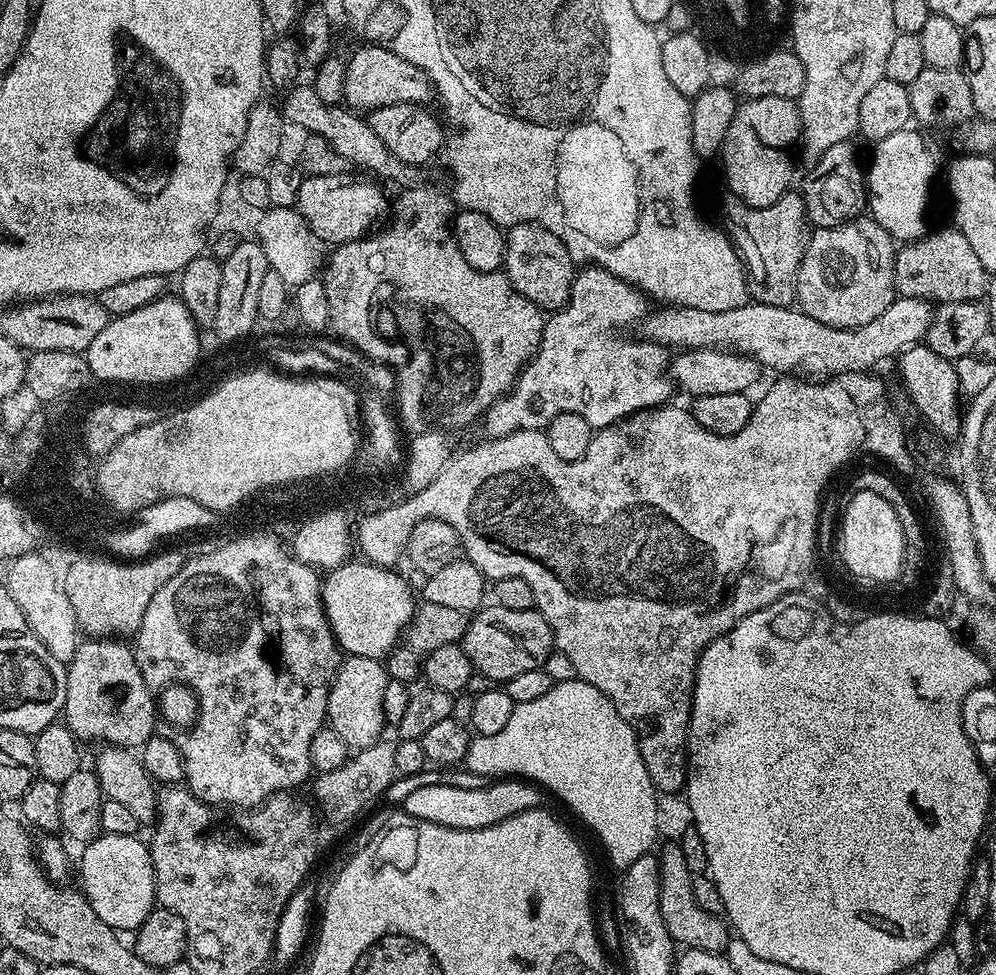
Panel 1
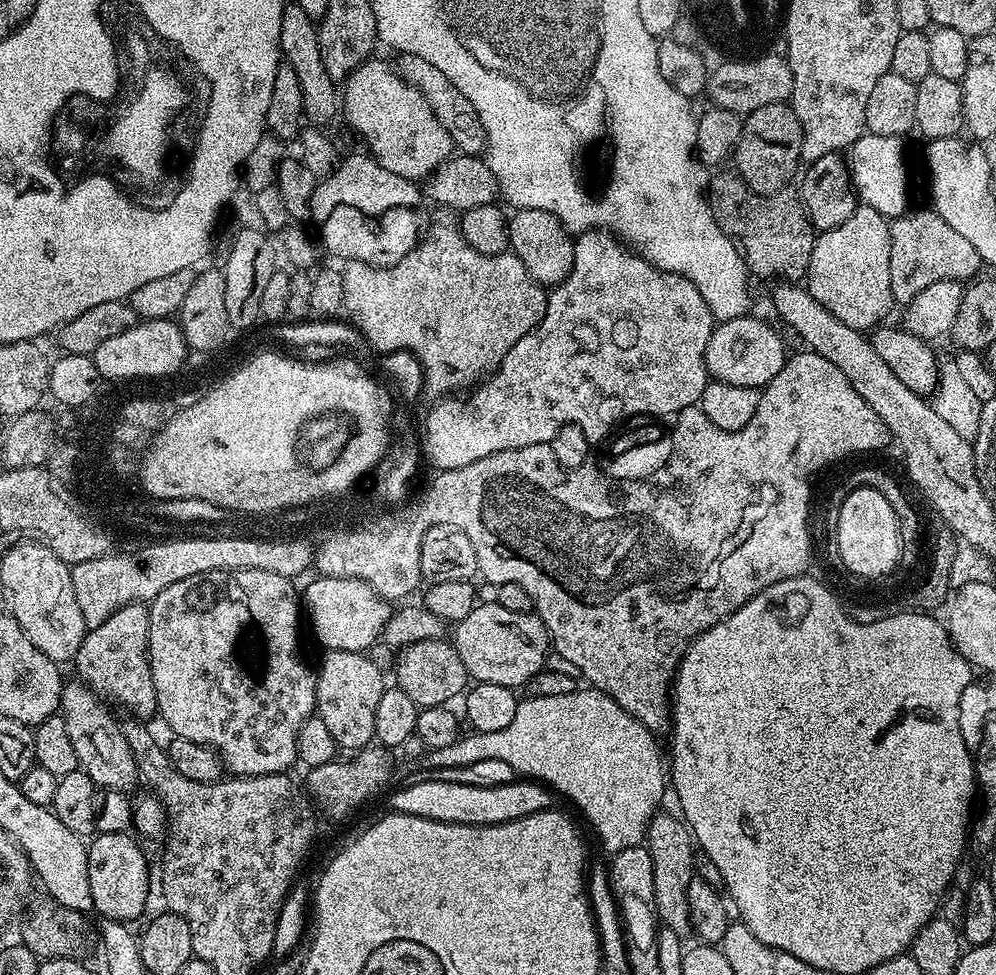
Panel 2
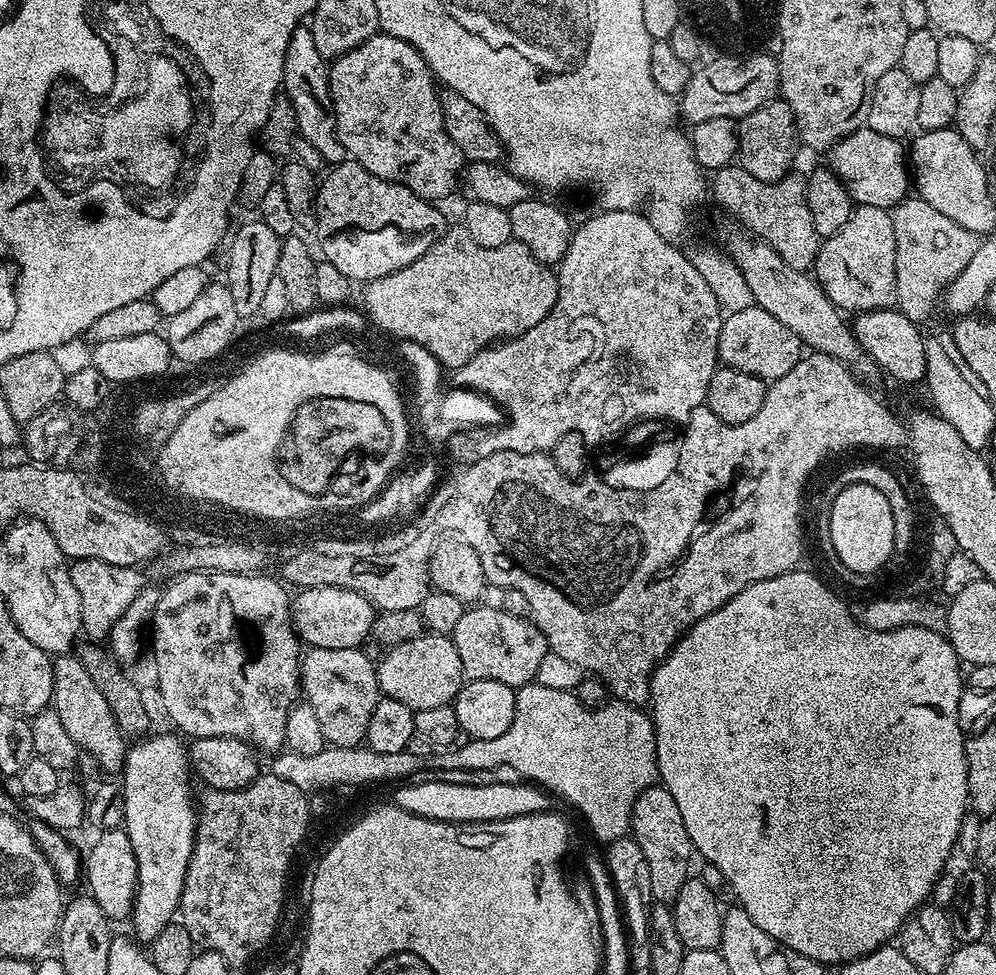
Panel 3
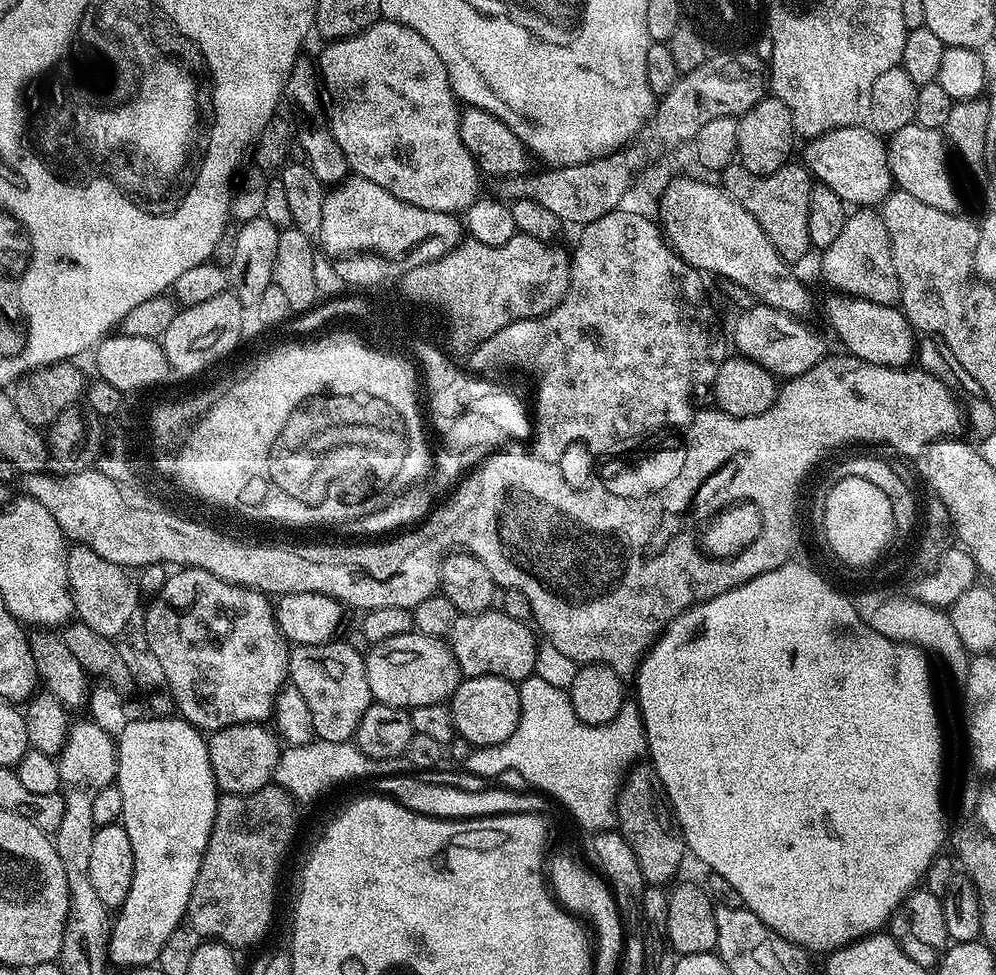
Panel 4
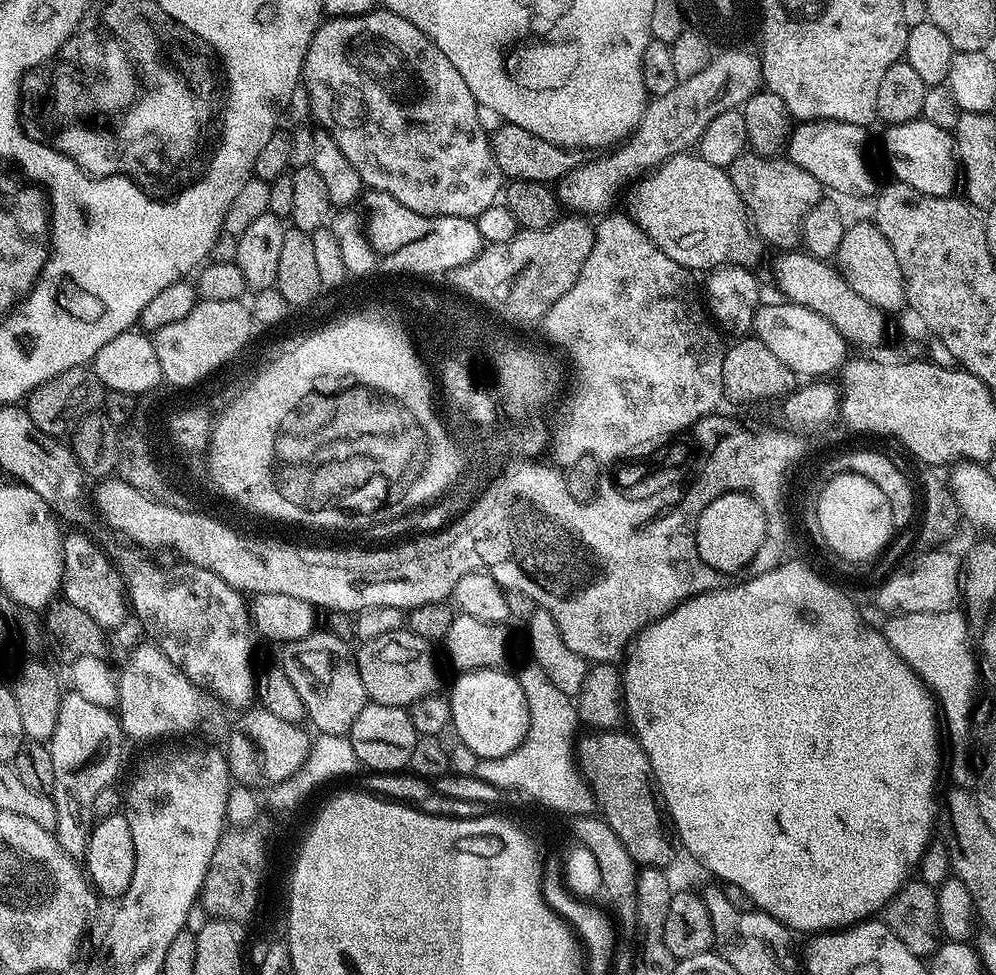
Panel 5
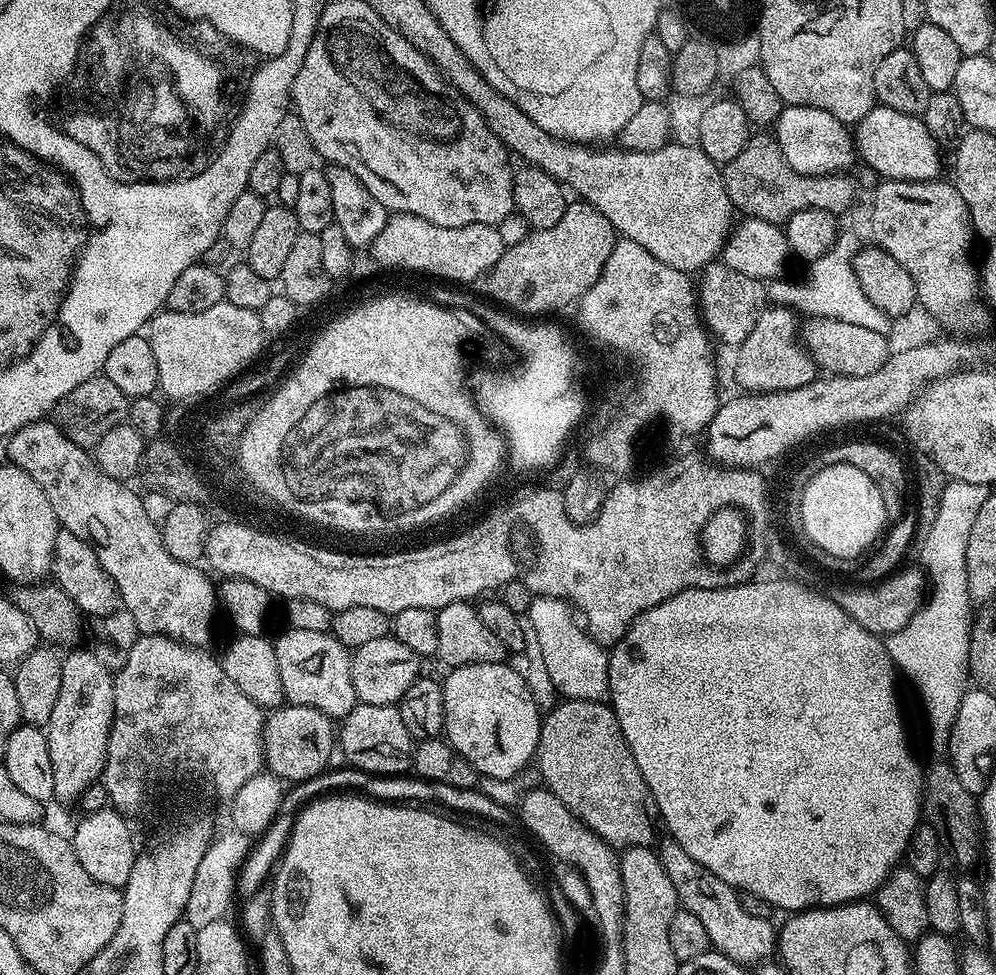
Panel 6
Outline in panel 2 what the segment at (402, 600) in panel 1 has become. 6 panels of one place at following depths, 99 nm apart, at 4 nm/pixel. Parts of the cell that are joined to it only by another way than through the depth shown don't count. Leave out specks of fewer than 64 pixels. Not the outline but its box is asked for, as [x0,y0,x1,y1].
[302,575,390,652]

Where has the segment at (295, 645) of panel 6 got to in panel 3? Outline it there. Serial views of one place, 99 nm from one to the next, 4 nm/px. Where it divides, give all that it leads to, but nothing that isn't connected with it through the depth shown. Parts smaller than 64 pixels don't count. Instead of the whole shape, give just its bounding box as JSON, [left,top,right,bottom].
[300,648,382,748]

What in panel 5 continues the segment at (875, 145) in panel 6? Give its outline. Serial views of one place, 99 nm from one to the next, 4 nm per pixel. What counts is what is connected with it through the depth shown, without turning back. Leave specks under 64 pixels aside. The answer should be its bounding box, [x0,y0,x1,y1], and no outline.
[883,118,958,196]

